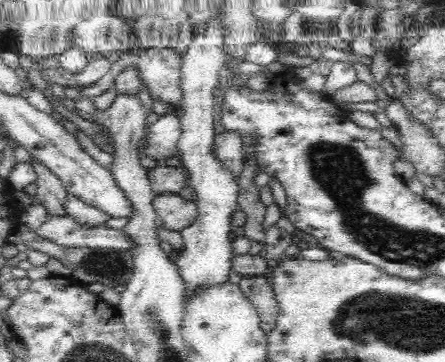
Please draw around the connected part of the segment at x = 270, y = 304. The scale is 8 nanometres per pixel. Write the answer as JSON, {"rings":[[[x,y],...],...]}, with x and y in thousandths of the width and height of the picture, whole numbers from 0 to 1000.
{"rings":[[[548,762],[537,779],[539,804],[571,843],[584,876],[587,903],[604,920],[616,912],[627,870],[627,845],[618,829],[611,782],[591,762]]]}

